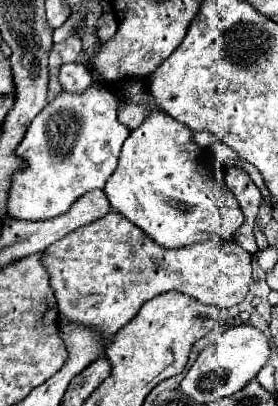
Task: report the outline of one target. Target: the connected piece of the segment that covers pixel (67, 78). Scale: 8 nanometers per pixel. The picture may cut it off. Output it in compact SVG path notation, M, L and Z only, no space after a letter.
M65 64L65 66L61 66L59 82L61 82L63 90L69 90L69 92L83 92L87 86L93 84L93 78L91 78L87 66Z

